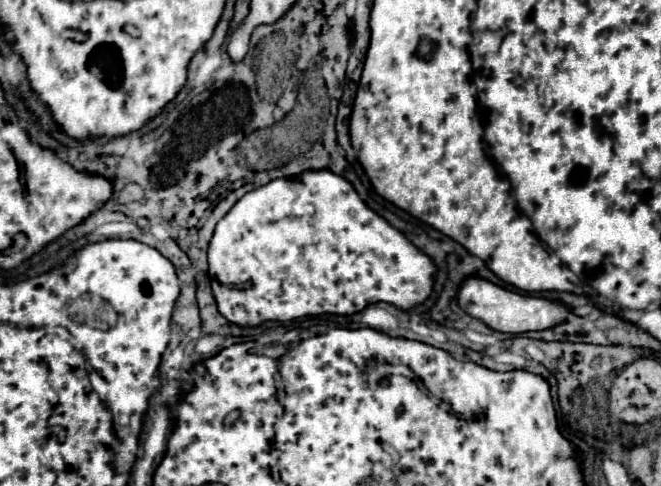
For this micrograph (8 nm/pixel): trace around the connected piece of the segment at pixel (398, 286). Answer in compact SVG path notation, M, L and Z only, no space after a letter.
M327 169L273 179L245 193L217 223L209 243L209 275L221 315L237 325L291 321L303 315L351 315L371 303L387 301L409 309L431 293L435 265L401 231L371 211L353 185Z

